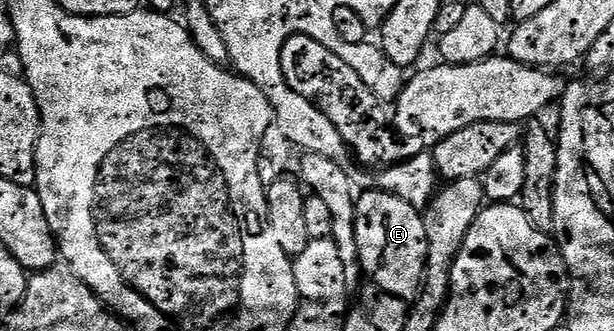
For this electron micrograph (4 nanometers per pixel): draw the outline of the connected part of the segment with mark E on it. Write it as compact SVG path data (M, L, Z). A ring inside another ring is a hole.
M368 189L358 195L355 203L355 227L357 228L359 265L362 273L366 277L368 274L379 285L376 287L384 294L392 294L394 298L404 300L418 298L427 273L427 233L421 210L387 191Z

